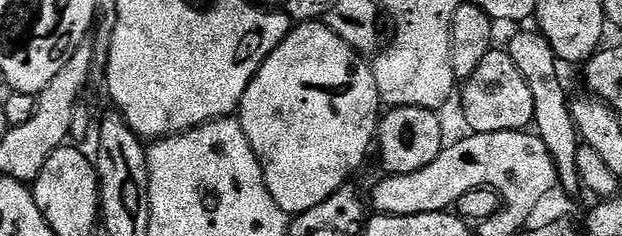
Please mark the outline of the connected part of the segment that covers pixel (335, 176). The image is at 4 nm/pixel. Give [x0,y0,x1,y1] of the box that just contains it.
[239,22,383,214]

